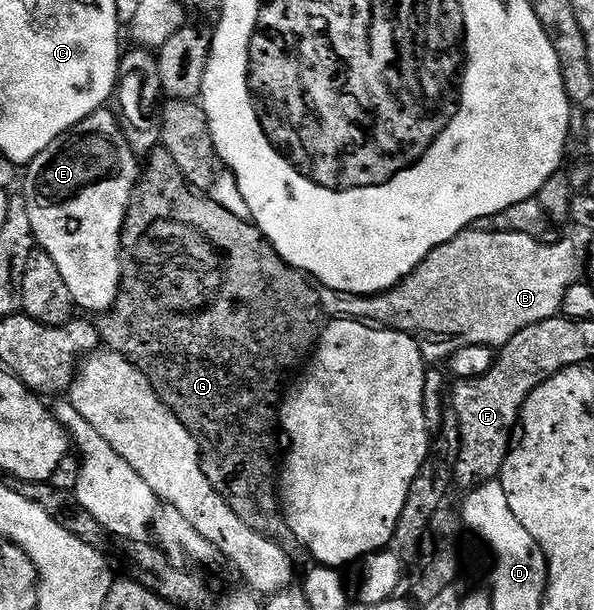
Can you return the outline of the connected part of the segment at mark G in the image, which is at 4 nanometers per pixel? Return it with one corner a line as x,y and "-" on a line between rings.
162,147
151,150
145,161
145,176
131,195
131,205
127,208
127,218
123,224
122,254
123,278
119,284
115,305
109,313
102,314
97,321
100,342
114,352
123,354
127,361
133,362
143,372
145,379
149,379
155,394
170,407
173,415
177,415
179,422
195,436
205,479
209,479
209,483
218,491
221,499
229,503
237,519
241,519
241,523
253,527
253,531
265,535
273,543
280,545
289,555
295,555
295,552
300,552
301,546
293,535
289,523
283,518
283,506
277,488
277,474
281,469
279,407
285,386
292,380
291,372
295,368
298,370
314,354
319,337
324,331
325,301
322,296
319,298
320,290
299,270
285,263
285,259
281,259
281,255
271,245
271,240
255,224
237,219
237,216
225,211
225,208
219,206
210,196
196,191
187,182
185,175
181,175
181,167
173,163
173,155
169,155
169,151

